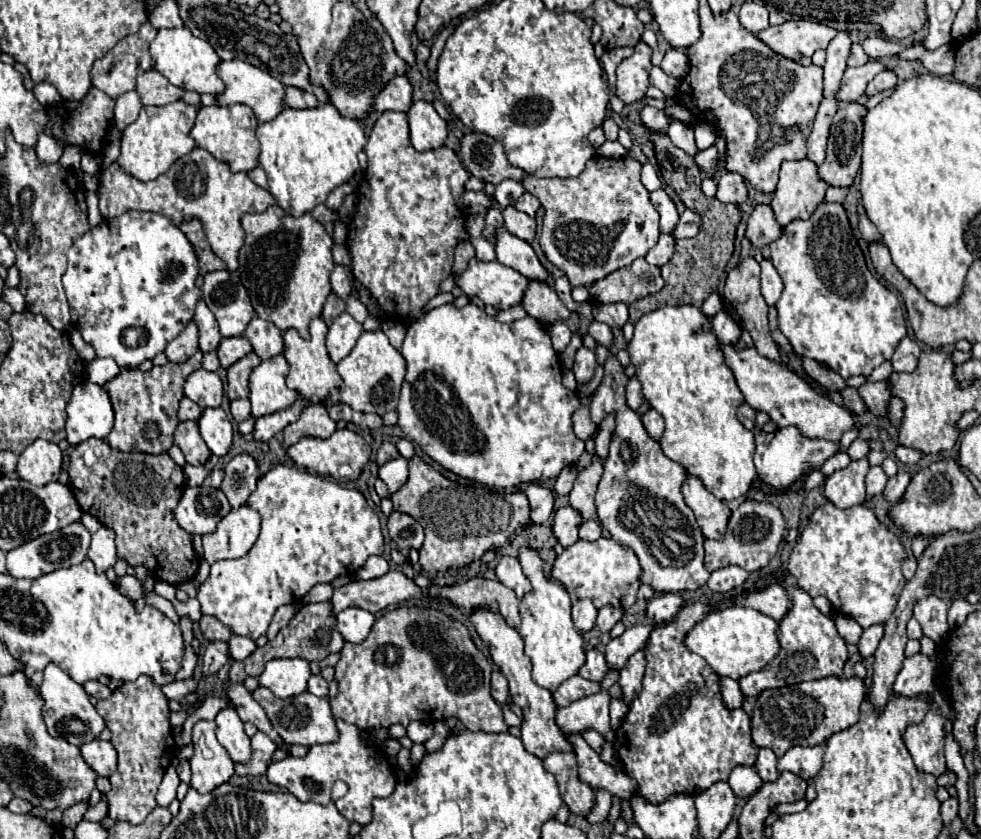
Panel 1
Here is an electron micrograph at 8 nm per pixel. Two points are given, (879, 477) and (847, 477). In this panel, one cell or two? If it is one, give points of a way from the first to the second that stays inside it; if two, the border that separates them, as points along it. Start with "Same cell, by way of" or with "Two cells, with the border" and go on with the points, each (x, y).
Two cells, with the border (868, 498), (867, 490), (865, 487), (865, 479), (868, 470), (871, 467)

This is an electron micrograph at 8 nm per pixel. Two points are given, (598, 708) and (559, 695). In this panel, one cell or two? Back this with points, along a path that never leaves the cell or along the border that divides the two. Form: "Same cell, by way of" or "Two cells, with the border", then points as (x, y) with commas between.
Two cells, with the border (559, 707), (569, 706), (572, 702), (580, 700), (580, 698), (596, 694), (596, 692), (600, 691), (600, 683)

